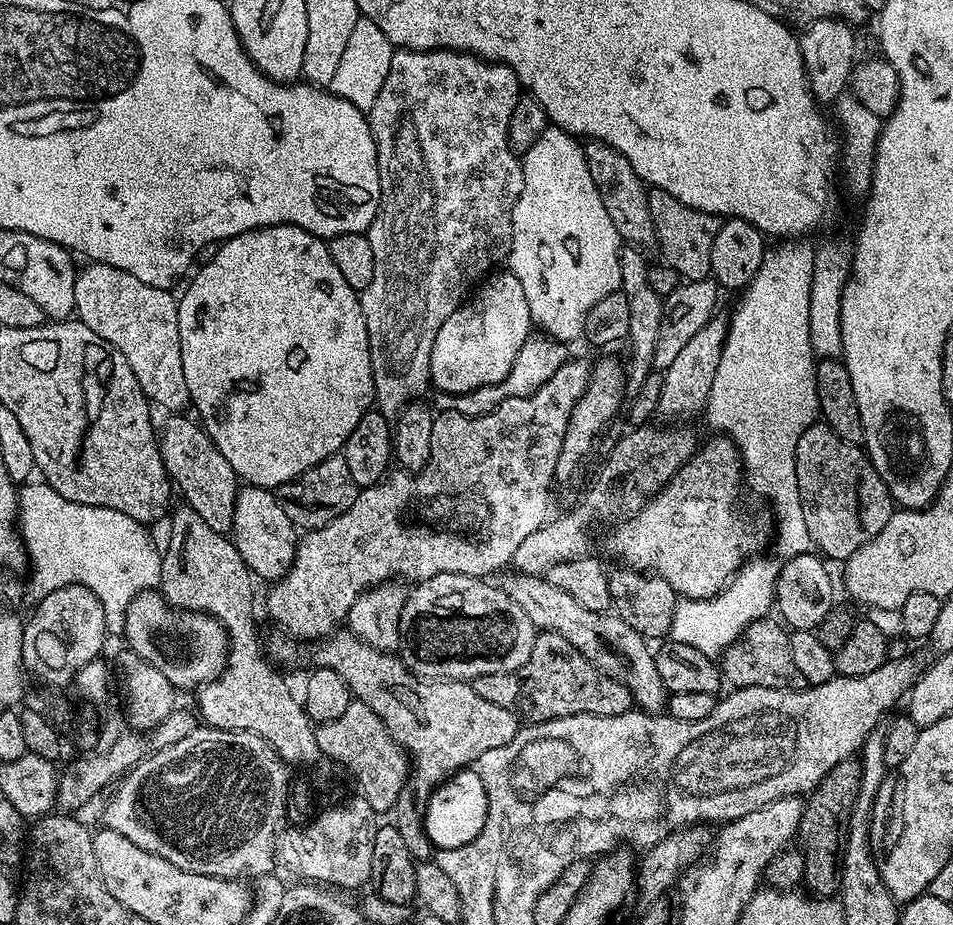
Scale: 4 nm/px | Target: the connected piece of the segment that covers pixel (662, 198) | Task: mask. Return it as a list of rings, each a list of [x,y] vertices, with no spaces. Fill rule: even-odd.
[[[652,188],[649,191],[648,205],[650,206],[650,218],[654,222],[654,230],[656,231],[656,244],[658,249],[660,248],[661,254],[664,255],[661,256],[663,263],[669,264],[685,281],[709,279],[712,276],[710,254],[714,250],[714,238],[718,238],[718,230],[722,223],[721,217],[712,216],[709,212],[702,210],[694,210],[690,206],[678,202],[678,198],[674,198],[674,194],[661,188]]]

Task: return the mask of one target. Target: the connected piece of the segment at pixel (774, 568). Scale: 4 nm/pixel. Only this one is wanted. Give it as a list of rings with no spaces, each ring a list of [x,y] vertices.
[[[784,238],[781,239],[779,242],[773,243],[776,244],[767,249],[764,254],[764,261],[762,262],[762,266],[758,270],[758,274],[750,283],[748,284],[748,287],[743,289],[742,296],[744,298],[741,300],[740,305],[736,308],[736,313],[733,314],[733,316],[730,316],[730,327],[728,330],[728,337],[726,338],[725,342],[725,348],[722,350],[722,362],[718,362],[718,374],[714,374],[714,386],[710,390],[710,394],[708,395],[708,402],[706,405],[706,417],[708,416],[708,424],[715,430],[717,433],[723,434],[727,437],[729,437],[733,442],[736,444],[736,447],[740,449],[740,459],[742,461],[742,468],[743,471],[746,473],[746,484],[748,487],[748,484],[750,487],[753,488],[754,491],[757,492],[758,495],[761,496],[764,500],[769,500],[770,503],[772,503],[772,508],[774,511],[776,511],[776,556],[777,560],[760,560],[761,558],[753,558],[747,563],[745,563],[744,567],[740,569],[739,572],[736,573],[735,576],[732,577],[731,580],[729,580],[728,585],[725,586],[725,588],[718,593],[717,596],[712,596],[708,600],[685,600],[681,599],[679,603],[676,605],[676,609],[674,610],[674,622],[672,623],[672,631],[670,633],[671,639],[675,641],[677,644],[685,644],[686,646],[694,646],[694,650],[702,650],[702,654],[706,654],[707,656],[716,658],[723,653],[724,649],[729,648],[731,644],[738,638],[740,635],[743,634],[744,629],[748,628],[750,626],[750,622],[754,622],[755,620],[763,620],[765,617],[769,615],[768,611],[773,611],[774,608],[774,601],[776,599],[776,578],[780,574],[780,565],[781,562],[785,560],[792,560],[796,556],[807,556],[809,553],[813,551],[814,545],[812,543],[812,539],[810,538],[810,530],[806,530],[806,514],[802,514],[802,502],[800,501],[800,491],[798,490],[798,478],[796,477],[796,447],[798,446],[798,438],[802,438],[802,434],[808,429],[808,427],[814,423],[817,423],[818,420],[818,409],[819,409],[819,398],[818,394],[816,393],[816,365],[818,363],[817,357],[814,355],[812,347],[810,346],[810,282],[812,281],[812,275],[814,274],[814,258],[816,257],[816,248],[813,247],[813,245],[807,244],[807,239],[804,238]]]

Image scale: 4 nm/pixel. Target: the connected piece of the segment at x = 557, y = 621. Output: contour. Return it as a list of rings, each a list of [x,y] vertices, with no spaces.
[[[504,570],[499,573],[498,586],[511,600],[518,602],[522,610],[526,610],[536,629],[562,634],[562,638],[566,638],[566,642],[570,642],[570,646],[574,646],[574,650],[585,656],[598,671],[626,686],[633,705],[639,711],[653,714],[665,711],[670,693],[662,678],[658,678],[653,649],[649,641],[626,626],[620,616],[611,611],[586,610],[586,606],[574,602],[566,590],[558,590],[558,586],[544,576],[526,576],[515,570]]]

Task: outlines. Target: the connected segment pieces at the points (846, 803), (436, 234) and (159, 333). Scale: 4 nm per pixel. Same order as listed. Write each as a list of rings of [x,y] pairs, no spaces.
[[[847,758],[840,760],[836,766],[828,774],[826,778],[822,778],[822,782],[818,782],[815,790],[807,793],[806,803],[804,805],[804,813],[800,819],[798,829],[798,848],[803,853],[805,860],[805,872],[803,883],[809,884],[811,891],[817,897],[828,898],[837,891],[838,873],[842,867],[842,853],[844,851],[844,843],[848,840],[848,823],[852,817],[854,810],[854,802],[858,802],[858,790],[860,789],[860,779],[862,778],[862,766],[859,759]]]
[[[393,51],[390,74],[386,74],[386,82],[382,82],[382,90],[378,90],[378,102],[374,102],[371,112],[367,113],[368,124],[372,127],[372,136],[376,139],[376,157],[378,158],[378,174],[380,175],[380,205],[376,211],[374,222],[366,233],[370,247],[374,249],[374,278],[370,278],[370,286],[366,286],[364,291],[359,293],[362,314],[366,318],[368,341],[370,342],[370,362],[372,363],[374,390],[376,391],[374,404],[379,411],[385,414],[403,412],[409,404],[417,398],[423,397],[420,395],[424,391],[429,391],[432,378],[430,354],[434,350],[434,338],[438,338],[438,330],[442,330],[442,322],[446,322],[446,318],[450,318],[450,314],[454,314],[454,310],[464,303],[470,289],[477,281],[487,277],[497,267],[495,264],[499,260],[501,263],[508,259],[508,251],[512,245],[514,206],[524,189],[524,166],[521,157],[508,147],[508,127],[510,126],[510,114],[517,102],[520,101],[521,95],[520,79],[504,64],[481,60],[480,57],[472,56],[469,52]]]
[[[109,264],[87,265],[89,268],[79,269],[74,282],[75,315],[98,338],[114,346],[130,362],[130,370],[134,370],[134,378],[138,378],[138,386],[142,386],[144,395],[157,409],[165,408],[165,413],[180,414],[189,407],[190,401],[186,390],[186,373],[182,370],[182,342],[178,334],[178,303],[175,295],[167,288],[146,286],[146,282],[138,282],[134,274],[126,274],[126,270],[118,270]]]

